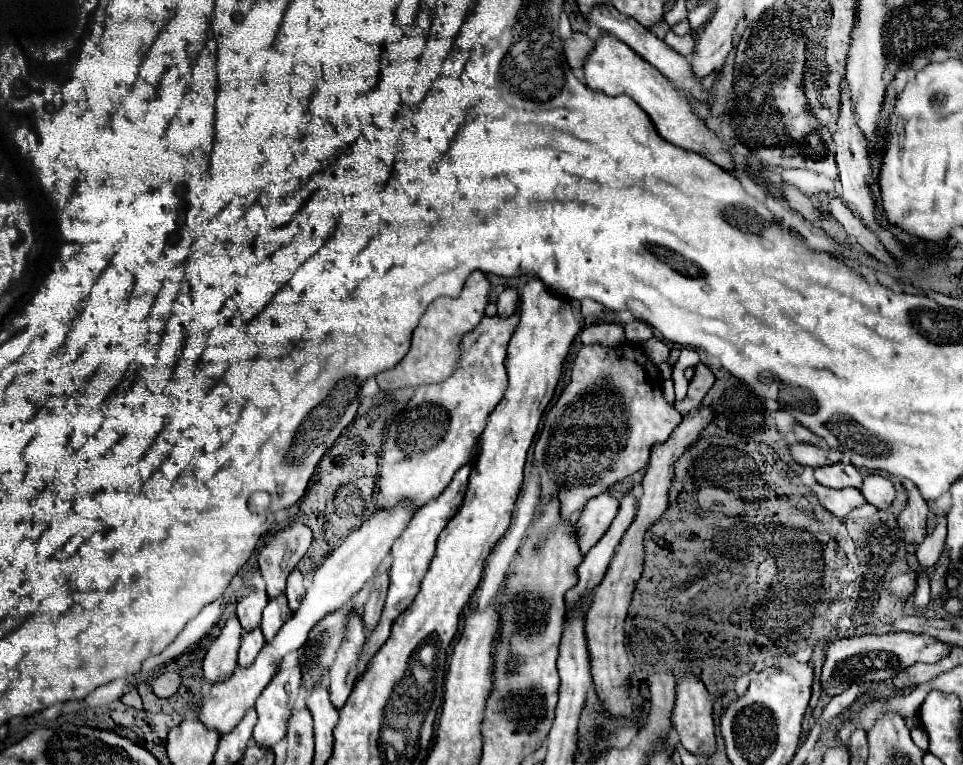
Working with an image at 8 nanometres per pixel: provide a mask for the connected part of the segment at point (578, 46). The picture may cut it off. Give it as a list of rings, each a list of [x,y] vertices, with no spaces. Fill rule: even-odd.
[[[573,34],[565,40],[565,58],[571,68],[583,68],[583,62],[595,48],[595,42],[587,34]]]

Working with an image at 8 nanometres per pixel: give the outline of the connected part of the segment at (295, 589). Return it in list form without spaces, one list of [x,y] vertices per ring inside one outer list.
[[[293,570],[287,578],[287,588],[285,588],[285,596],[289,602],[289,608],[293,612],[297,612],[303,596],[305,596],[305,586],[303,586],[303,574],[299,570]]]

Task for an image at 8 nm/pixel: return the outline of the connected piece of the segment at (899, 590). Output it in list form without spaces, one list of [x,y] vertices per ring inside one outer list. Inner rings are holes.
[[[907,572],[889,582],[889,590],[901,598],[909,598],[915,592],[915,572]]]

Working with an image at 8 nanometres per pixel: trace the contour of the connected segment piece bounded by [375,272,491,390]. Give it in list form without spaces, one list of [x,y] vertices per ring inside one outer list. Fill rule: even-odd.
[[[473,272],[459,298],[449,298],[441,296],[437,298],[423,318],[419,320],[419,326],[413,332],[413,342],[411,350],[407,356],[391,370],[377,374],[377,384],[381,390],[397,390],[397,388],[407,388],[407,386],[423,386],[423,384],[437,384],[445,380],[447,376],[453,374],[459,358],[461,358],[461,338],[469,334],[485,316],[485,308],[489,304],[489,280],[483,272]]]

